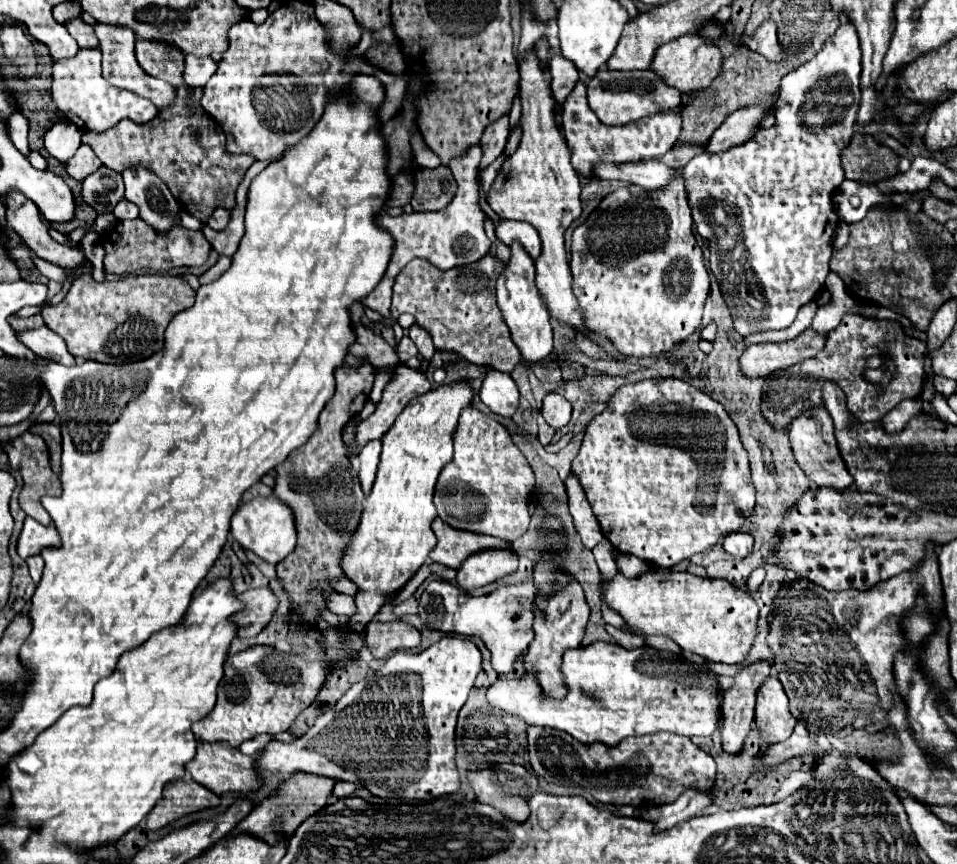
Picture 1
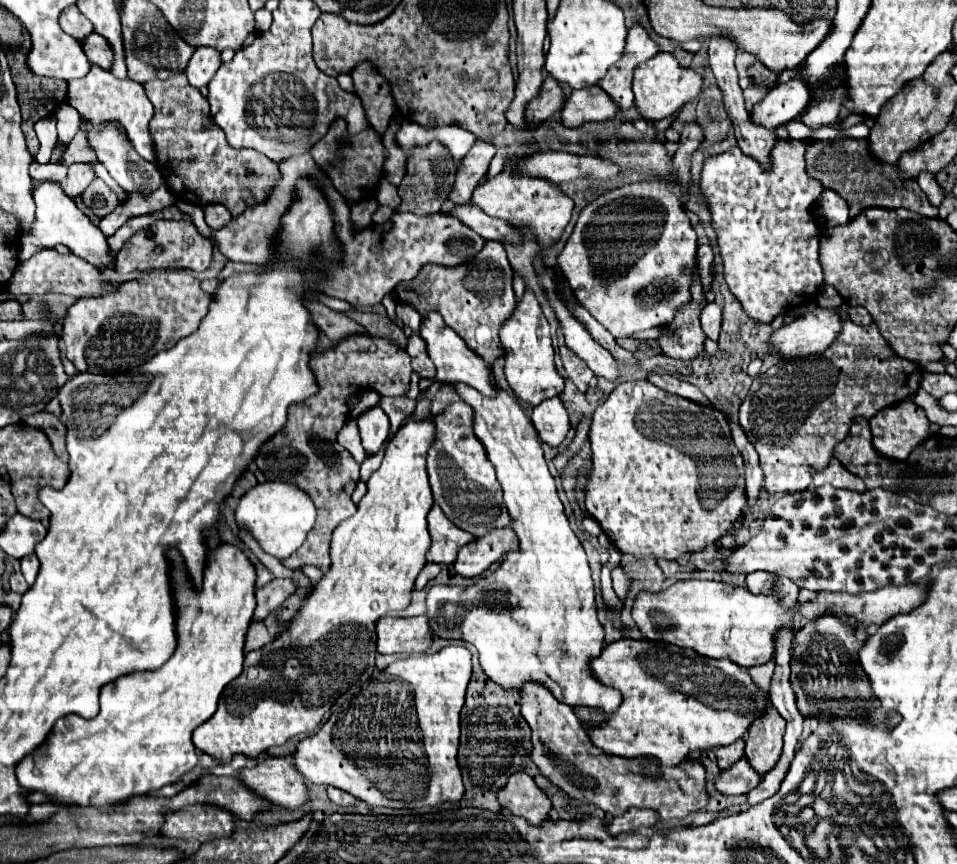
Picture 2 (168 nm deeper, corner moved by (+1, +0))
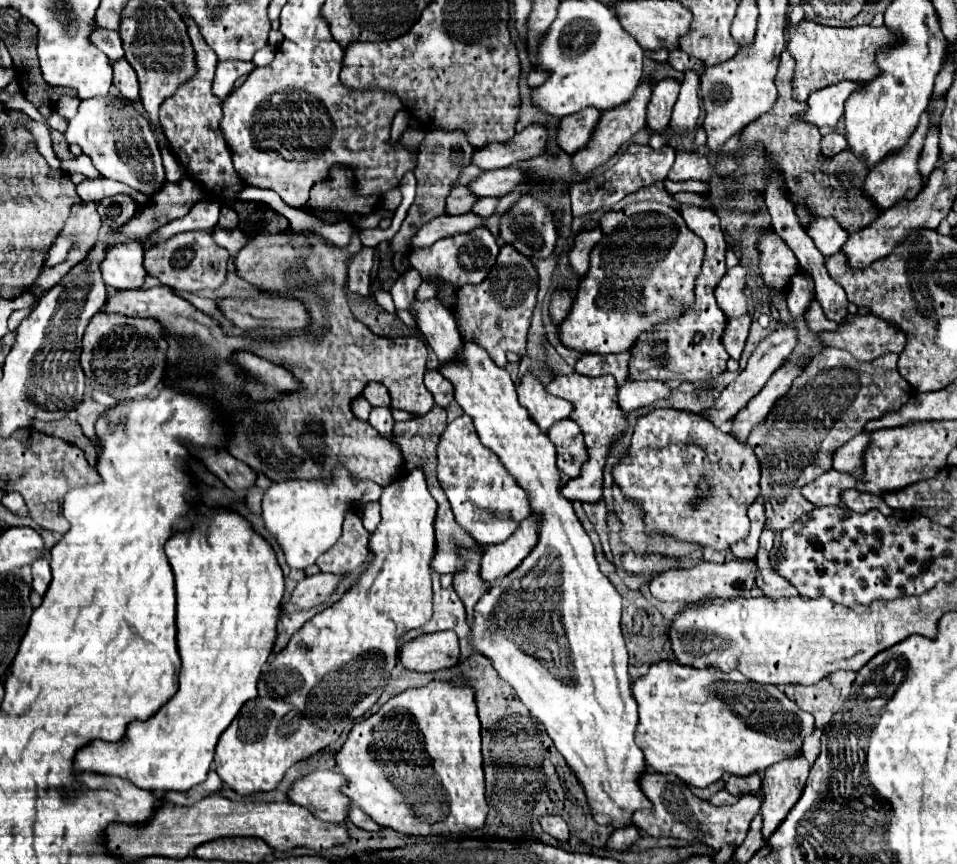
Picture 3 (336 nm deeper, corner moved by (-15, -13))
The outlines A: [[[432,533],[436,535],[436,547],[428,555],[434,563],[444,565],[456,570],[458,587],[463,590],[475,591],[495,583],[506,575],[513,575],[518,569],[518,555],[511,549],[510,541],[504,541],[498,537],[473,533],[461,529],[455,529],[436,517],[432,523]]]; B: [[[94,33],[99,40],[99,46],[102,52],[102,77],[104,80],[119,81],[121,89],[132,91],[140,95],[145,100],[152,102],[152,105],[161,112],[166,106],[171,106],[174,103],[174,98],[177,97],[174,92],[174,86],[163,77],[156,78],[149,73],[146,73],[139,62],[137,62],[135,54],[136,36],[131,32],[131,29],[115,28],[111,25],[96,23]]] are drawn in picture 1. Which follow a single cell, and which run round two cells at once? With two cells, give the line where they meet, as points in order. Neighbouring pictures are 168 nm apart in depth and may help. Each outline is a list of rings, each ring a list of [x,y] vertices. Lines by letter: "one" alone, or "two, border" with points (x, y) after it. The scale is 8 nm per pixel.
A: two, border (510, 549), (504, 547), (485, 548), (471, 554), (455, 569)
B: one

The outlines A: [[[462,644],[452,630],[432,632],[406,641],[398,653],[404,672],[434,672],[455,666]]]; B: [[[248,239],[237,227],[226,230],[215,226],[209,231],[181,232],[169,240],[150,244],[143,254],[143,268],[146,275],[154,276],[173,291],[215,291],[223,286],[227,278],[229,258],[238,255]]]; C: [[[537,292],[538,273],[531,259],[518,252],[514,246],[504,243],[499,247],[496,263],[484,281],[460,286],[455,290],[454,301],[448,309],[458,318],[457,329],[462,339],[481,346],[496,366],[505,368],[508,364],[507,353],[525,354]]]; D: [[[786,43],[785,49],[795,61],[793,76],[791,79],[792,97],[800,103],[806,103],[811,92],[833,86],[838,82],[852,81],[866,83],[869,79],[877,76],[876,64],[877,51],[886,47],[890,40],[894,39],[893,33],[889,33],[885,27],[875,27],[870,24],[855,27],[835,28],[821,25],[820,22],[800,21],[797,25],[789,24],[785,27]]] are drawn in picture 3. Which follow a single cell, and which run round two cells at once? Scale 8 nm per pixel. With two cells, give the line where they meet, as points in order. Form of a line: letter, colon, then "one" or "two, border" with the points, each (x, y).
A: one
B: two, border (209, 231), (211, 237), (231, 256)
C: one
D: one

